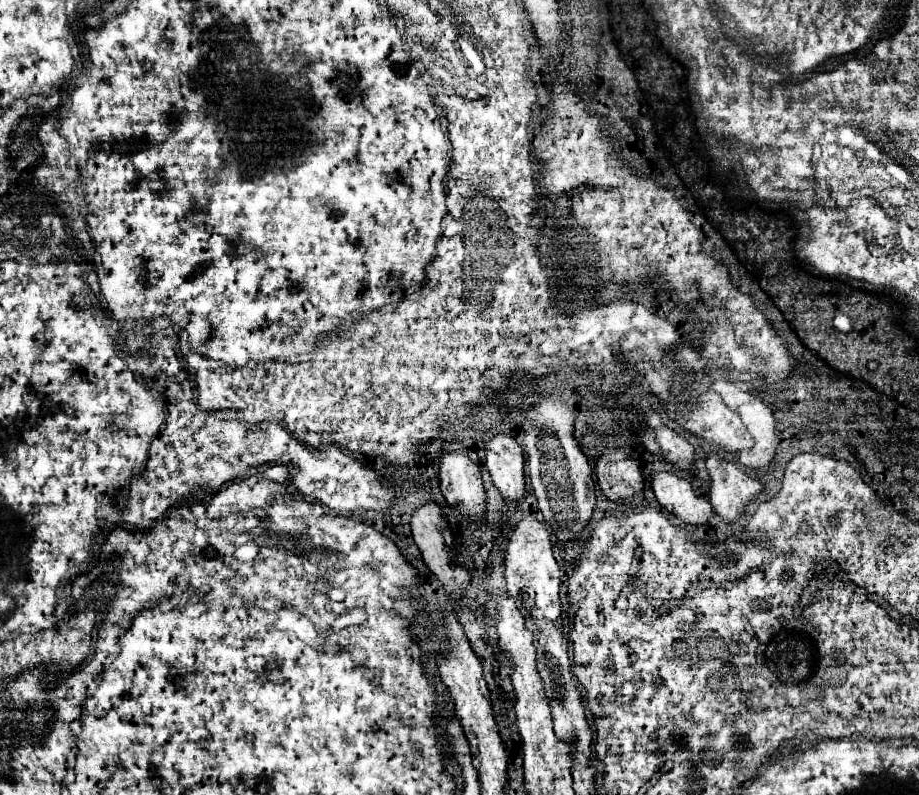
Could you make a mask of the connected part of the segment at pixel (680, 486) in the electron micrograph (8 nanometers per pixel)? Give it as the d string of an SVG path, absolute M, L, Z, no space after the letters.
M655 473L651 485L659 505L681 519L685 525L701 527L713 515L711 503L707 499L699 499L693 493L691 483L673 473Z

